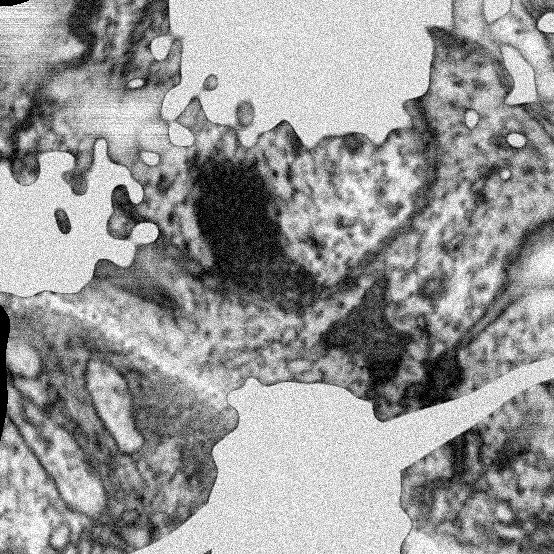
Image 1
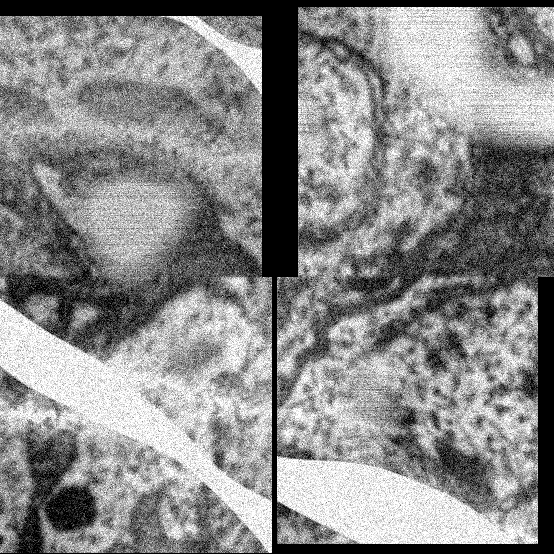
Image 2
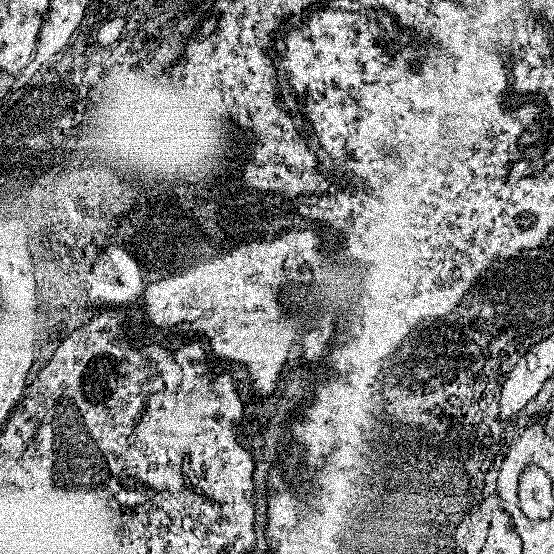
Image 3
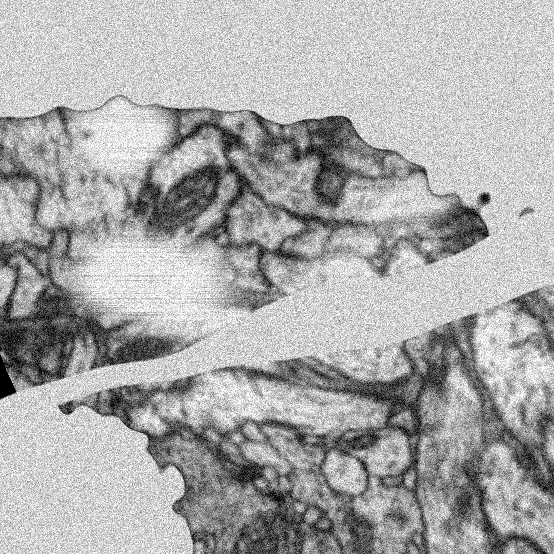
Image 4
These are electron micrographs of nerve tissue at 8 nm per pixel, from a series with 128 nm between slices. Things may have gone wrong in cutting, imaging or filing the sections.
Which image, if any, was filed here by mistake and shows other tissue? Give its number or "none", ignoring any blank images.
4

